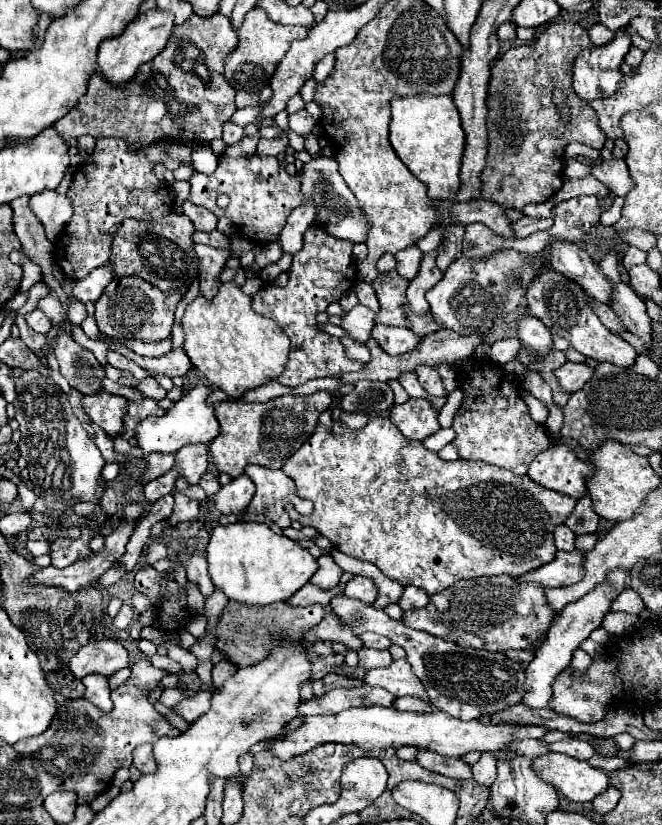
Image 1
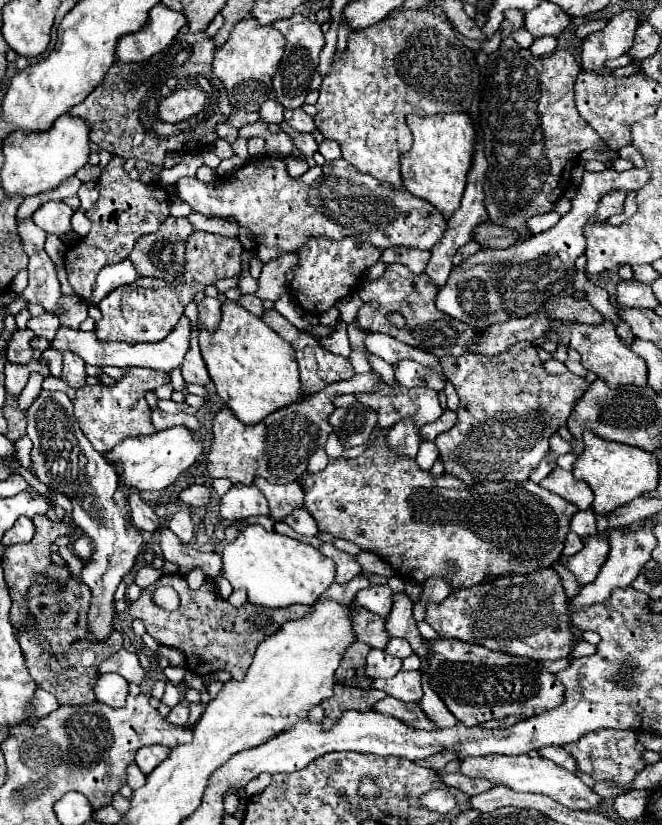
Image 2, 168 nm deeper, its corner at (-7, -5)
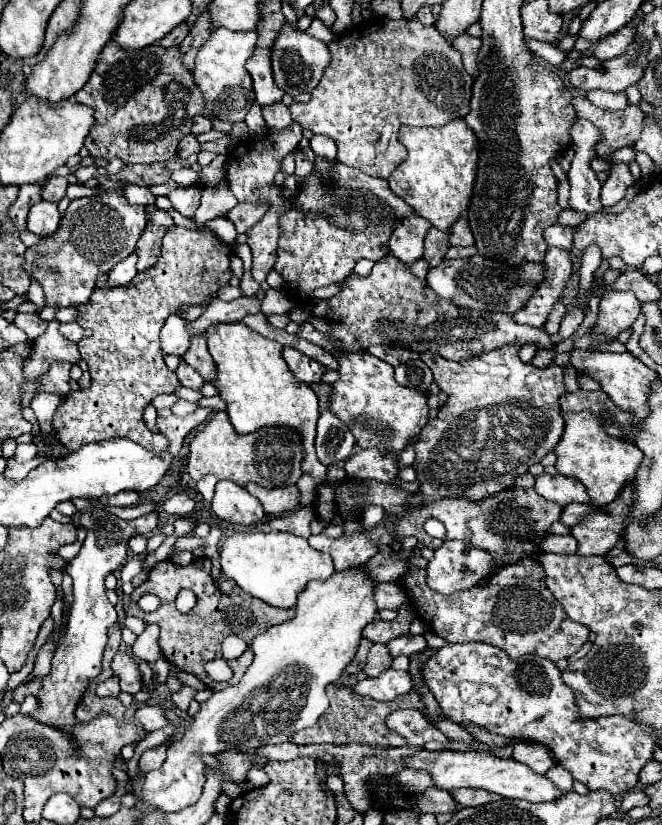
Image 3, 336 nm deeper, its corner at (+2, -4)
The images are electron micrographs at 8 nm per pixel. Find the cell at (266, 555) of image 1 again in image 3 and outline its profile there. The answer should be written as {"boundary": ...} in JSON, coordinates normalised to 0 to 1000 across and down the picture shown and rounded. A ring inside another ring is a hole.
{"boundary":[[[352,645],[346,652],[337,655],[334,664],[334,691],[343,703],[352,703],[361,713],[376,718],[385,725],[394,725],[397,730],[415,735],[415,737],[443,737],[449,730],[449,720],[461,713],[467,703],[494,703],[503,698],[503,681],[497,672],[488,672],[482,667],[473,667],[461,652],[452,652],[437,645]]]}

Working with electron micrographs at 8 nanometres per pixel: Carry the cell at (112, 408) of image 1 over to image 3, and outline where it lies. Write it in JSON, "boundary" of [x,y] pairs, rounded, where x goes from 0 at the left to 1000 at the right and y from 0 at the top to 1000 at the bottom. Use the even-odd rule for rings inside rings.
{"boundary":[[[261,274],[252,279],[246,291],[246,305],[240,318],[210,330],[192,347],[177,347],[165,352],[144,349],[134,366],[119,371],[122,385],[116,390],[125,395],[128,407],[116,415],[122,434],[134,441],[137,453],[137,468],[134,473],[116,473],[95,482],[92,492],[86,495],[80,504],[80,516],[86,521],[86,531],[104,541],[104,545],[119,545],[122,541],[134,536],[165,533],[165,531],[195,531],[225,545],[243,548],[255,536],[249,528],[228,524],[216,512],[216,495],[240,478],[261,475],[270,468],[270,461],[264,451],[252,448],[246,439],[246,427],[240,417],[240,402],[252,388],[255,381],[267,378],[276,368],[295,371],[310,366],[310,361],[319,354],[328,354],[334,347],[340,347],[349,337],[346,327],[346,298],[337,296],[331,288],[325,288],[319,281],[301,281],[301,279],[282,279],[276,274]]]}

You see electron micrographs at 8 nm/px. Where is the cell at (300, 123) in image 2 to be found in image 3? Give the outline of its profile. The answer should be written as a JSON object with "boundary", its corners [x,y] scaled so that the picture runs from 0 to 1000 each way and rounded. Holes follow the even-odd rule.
{"boundary":[[[415,124],[409,128],[397,128],[397,143],[406,155],[427,158],[443,150],[443,143],[437,138],[437,131],[427,124]]]}

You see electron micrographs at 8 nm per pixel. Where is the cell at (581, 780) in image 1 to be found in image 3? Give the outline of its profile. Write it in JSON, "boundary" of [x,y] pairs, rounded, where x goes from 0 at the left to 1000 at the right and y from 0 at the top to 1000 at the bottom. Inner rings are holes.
{"boundary":[[[633,909],[627,916],[615,919],[618,931],[636,931],[645,933],[654,941],[654,948],[666,958],[681,958],[681,955],[727,955],[736,960],[748,960],[760,967],[787,967],[799,972],[832,972],[847,967],[853,960],[838,953],[823,938],[811,938],[808,933],[799,933],[799,928],[769,919],[751,919],[739,912],[724,912],[724,909]]]}

